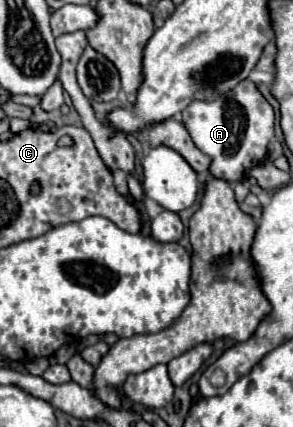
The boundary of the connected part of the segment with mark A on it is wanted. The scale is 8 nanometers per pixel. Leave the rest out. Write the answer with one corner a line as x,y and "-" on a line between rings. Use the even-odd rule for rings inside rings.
241,81
233,91
215,101
195,101
181,113
193,143
211,157
211,171
215,177
239,181
259,165
257,155
267,157
267,147
275,137
275,111
261,95
253,81

